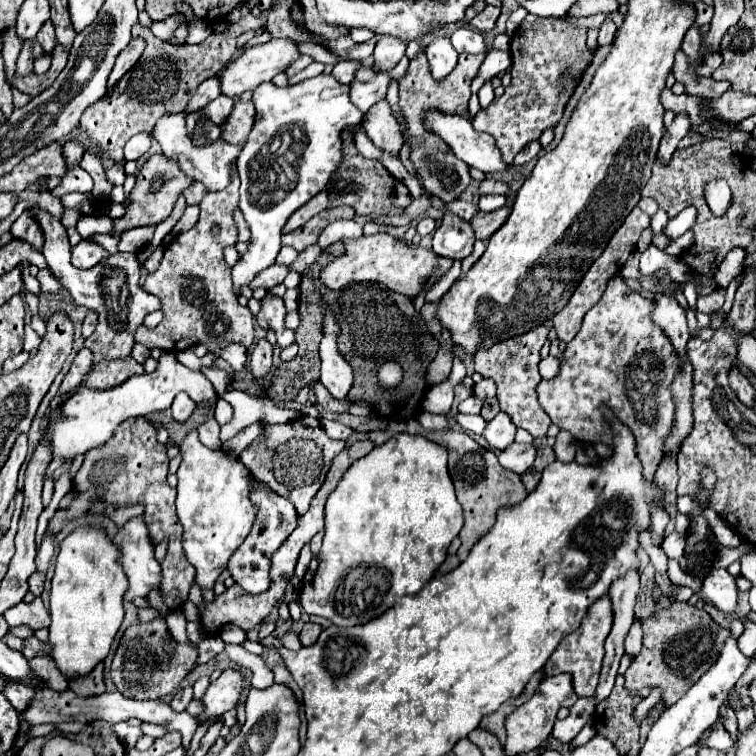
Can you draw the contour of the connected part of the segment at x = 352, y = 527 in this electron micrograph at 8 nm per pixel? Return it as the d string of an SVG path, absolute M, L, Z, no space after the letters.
M400 433L398 437L388 439L386 443L374 447L366 457L360 457L360 461L356 461L354 465L350 465L350 469L342 475L342 481L338 483L338 487L334 489L334 493L328 497L326 501L326 535L324 535L324 543L322 543L322 551L318 555L318 569L312 577L312 585L304 587L306 591L300 591L302 597L302 607L308 615L320 615L330 619L334 625L338 627L350 627L350 625L362 625L368 623L372 619L376 619L378 615L382 615L388 607L392 607L400 597L404 595L414 595L418 593L434 575L434 571L442 565L442 561L446 559L446 551L452 543L452 539L460 533L464 521L462 521L462 507L456 501L454 495L454 485L448 473L448 453L442 445L428 441L424 435L410 435L410 433Z

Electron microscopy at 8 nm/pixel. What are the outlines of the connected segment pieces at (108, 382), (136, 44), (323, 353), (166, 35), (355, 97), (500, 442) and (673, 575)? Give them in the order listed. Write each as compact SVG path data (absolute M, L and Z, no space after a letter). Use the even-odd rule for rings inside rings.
M126 357L126 361L106 361L106 365L92 365L86 385L90 389L108 389L136 373L144 373L144 367L132 357Z
M134 37L134 39L130 41L130 45L118 55L116 65L114 65L114 69L112 69L112 73L110 73L110 79L108 79L108 93L112 91L112 87L116 85L116 81L138 61L138 57L142 55L144 47L146 47L146 41L142 41L142 37Z
M327 307L322 326L324 337L320 341L320 363L322 363L320 381L334 397L346 399L352 387L352 369L350 369L350 363L342 357L342 353L338 353L337 336L340 326L334 313Z
M174 13L174 17L166 19L166 21L154 21L150 31L158 37L158 39L174 39L174 29L178 29L178 21L182 21L182 13Z
M403 56L399 63L388 73L378 73L378 77L374 77L368 83L360 83L360 81L352 81L350 83L350 101L362 111L368 113L368 109L380 101L382 97L386 97L386 89L391 81L399 81L400 77L406 73L406 67L409 65L409 59Z
M498 413L486 427L486 431L482 433L486 437L486 441L490 443L490 447L494 449L506 449L510 443L514 443L514 433L516 433L516 425L510 421L510 417L506 417L506 413Z
M674 559L668 561L668 577L672 579L672 583L676 583L676 585L686 585L686 587L690 587L694 593L698 593L700 587L702 587L702 583L700 583L698 579L694 579L692 575L684 573L684 571L680 569L680 563L674 561Z

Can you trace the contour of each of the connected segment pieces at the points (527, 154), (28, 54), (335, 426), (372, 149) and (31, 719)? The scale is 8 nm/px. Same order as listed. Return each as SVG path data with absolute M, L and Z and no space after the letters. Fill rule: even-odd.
M532 141L530 145L526 145L516 157L514 157L514 165L522 165L522 163L526 163L526 161L530 161L532 157L536 157L538 155L538 151L542 149L542 145L540 145L540 141Z
M26 41L20 55L18 55L18 61L16 61L16 65L18 65L16 77L26 77L26 73L34 73L32 61L34 61L34 57L32 57L32 51L30 51L30 43Z
M322 419L321 425L324 427L324 430L326 431L326 434L330 438L339 438L341 440L346 441L352 433L352 429L340 424L337 421L329 420L329 419Z
M362 128L355 134L354 140L356 148L364 157L380 162L380 152L373 144L369 144L368 136L362 136Z
M38 689L34 699L30 701L24 719L30 725L38 725L38 723L64 723L64 721L78 721L81 723L91 723L95 720L102 720L109 723L114 721L126 721L130 717L138 717L144 723L158 723L158 725L168 725L168 731L180 731L182 739L184 739L184 747L188 749L190 739L198 727L198 721L188 715L188 713L176 713L170 709L170 705L162 703L162 701L136 701L136 699L128 699L118 691L105 692L98 696L82 698L72 693L71 689L58 693L52 689Z

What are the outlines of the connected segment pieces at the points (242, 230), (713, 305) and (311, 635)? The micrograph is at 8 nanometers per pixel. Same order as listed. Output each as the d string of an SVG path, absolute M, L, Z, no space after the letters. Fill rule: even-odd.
M240 209L234 211L234 221L236 221L236 227L238 227L238 239L240 239L240 241L248 241L248 239L250 239L250 227L246 225Z
M714 289L712 293L698 297L698 311L710 313L714 309L720 309L724 305L724 297L726 297L726 289Z
M304 623L302 631L300 631L300 641L302 641L302 645L312 645L312 643L316 643L316 639L318 639L320 633L322 633L322 627L320 627L320 625L316 625L316 623Z

